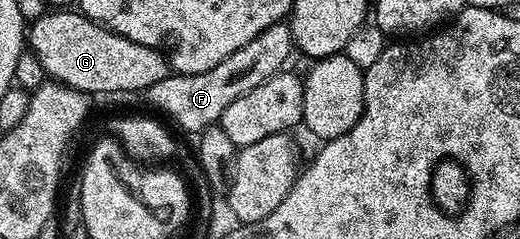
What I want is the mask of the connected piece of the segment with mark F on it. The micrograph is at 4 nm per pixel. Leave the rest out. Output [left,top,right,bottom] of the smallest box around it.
[145,22,293,134]

